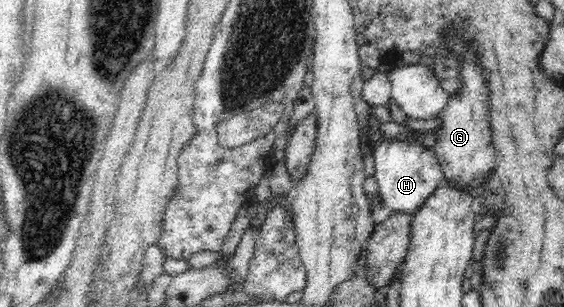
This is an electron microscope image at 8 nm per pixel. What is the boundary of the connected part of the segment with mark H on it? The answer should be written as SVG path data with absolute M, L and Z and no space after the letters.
M399 137L390 138L381 143L381 145L377 145L374 157L374 177L377 178L378 185L377 196L382 198L384 207L389 208L391 213L397 213L399 211L400 213L407 213L413 217L417 213L417 209L421 209L421 205L425 205L425 201L433 195L433 191L444 180L444 174L436 156L436 151L434 149L426 149L418 141L399 140Z

